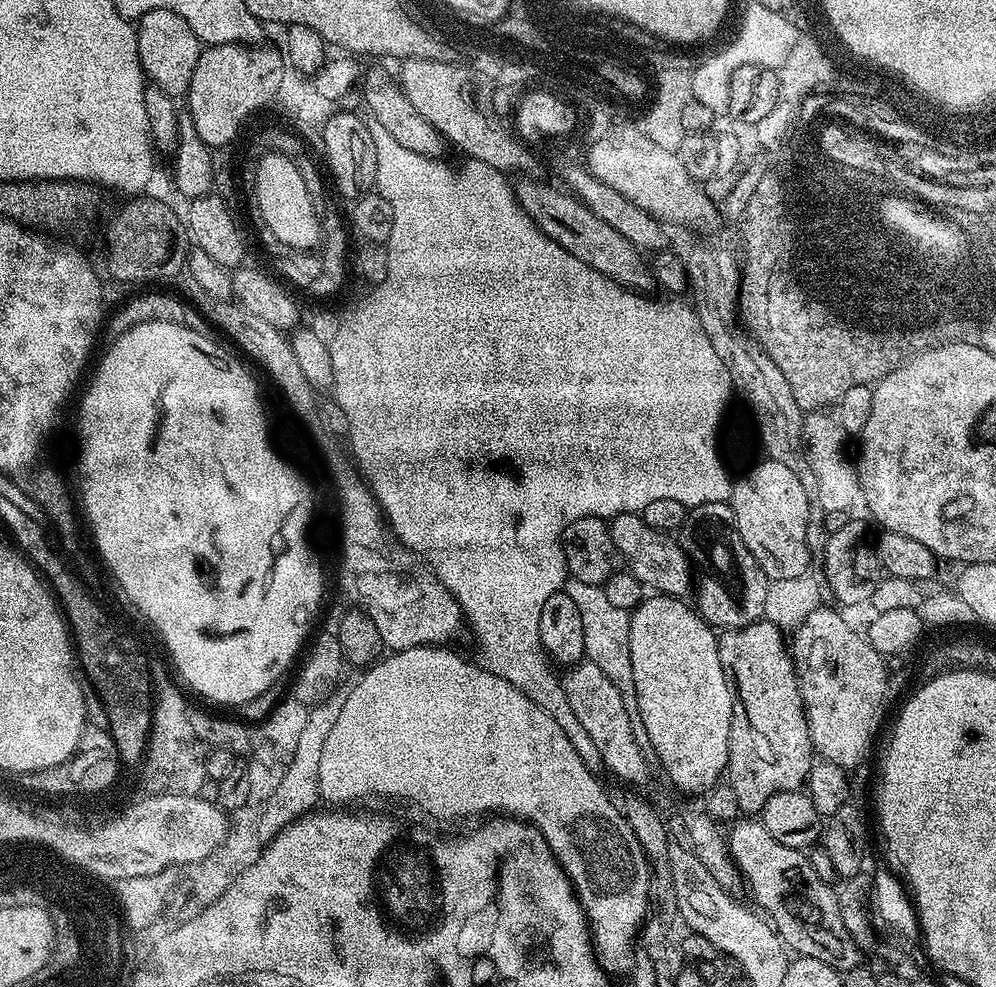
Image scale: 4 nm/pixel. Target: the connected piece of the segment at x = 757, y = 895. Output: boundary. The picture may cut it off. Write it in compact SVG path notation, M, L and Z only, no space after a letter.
M740 818L732 828L732 837L726 840L732 850L732 861L740 870L743 883L748 883L752 896L761 904L763 915L774 925L780 937L787 942L793 953L802 956L817 956L837 970L847 970L861 963L862 949L854 937L846 930L840 913L840 897L831 884L824 884L810 866L807 855L801 849L782 846L774 834L764 829L763 823L756 818Z

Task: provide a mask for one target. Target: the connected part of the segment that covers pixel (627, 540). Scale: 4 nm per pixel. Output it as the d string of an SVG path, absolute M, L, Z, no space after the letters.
M623 512L611 517L610 527L614 546L617 553L626 563L627 571L631 572L638 582L643 584L645 589L661 596L674 596L677 598L687 597L693 587L692 567L693 561L684 550L684 545L671 532L663 532L644 521L643 515L635 512Z

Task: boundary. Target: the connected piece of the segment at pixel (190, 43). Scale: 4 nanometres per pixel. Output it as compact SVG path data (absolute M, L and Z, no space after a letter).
M159 8L140 17L135 29L138 58L145 77L166 95L173 98L183 97L194 78L194 66L198 66L198 58L202 51L202 45L194 30L186 26L186 18L174 14L174 10L169 8Z

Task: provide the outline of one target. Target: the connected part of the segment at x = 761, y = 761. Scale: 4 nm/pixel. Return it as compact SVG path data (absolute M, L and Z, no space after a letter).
M761 618L744 628L725 631L719 637L719 642L720 661L734 685L726 780L737 794L739 811L756 814L777 792L797 791L807 781L814 763L814 749L808 729L808 715L804 709L804 693L800 690L800 677L796 674L792 653L779 624Z

